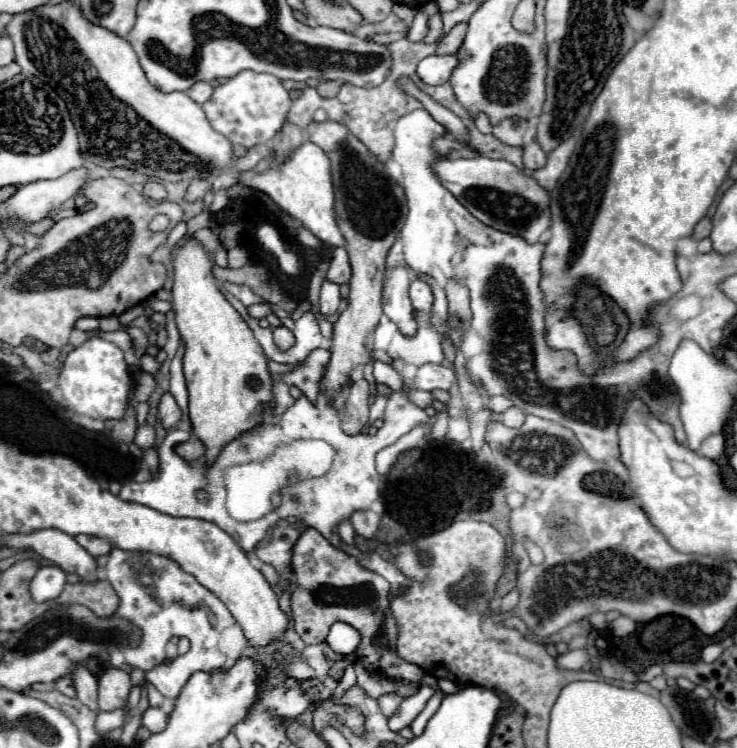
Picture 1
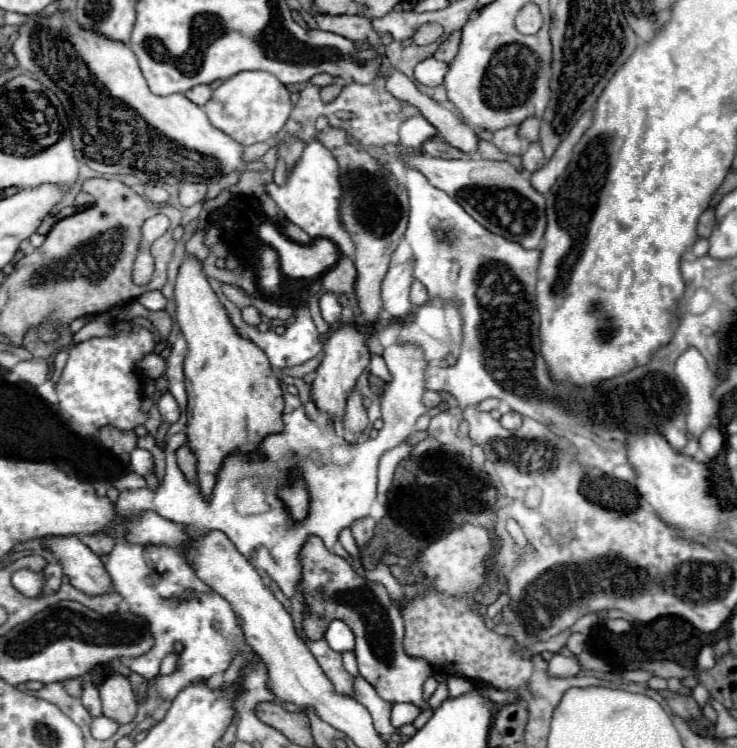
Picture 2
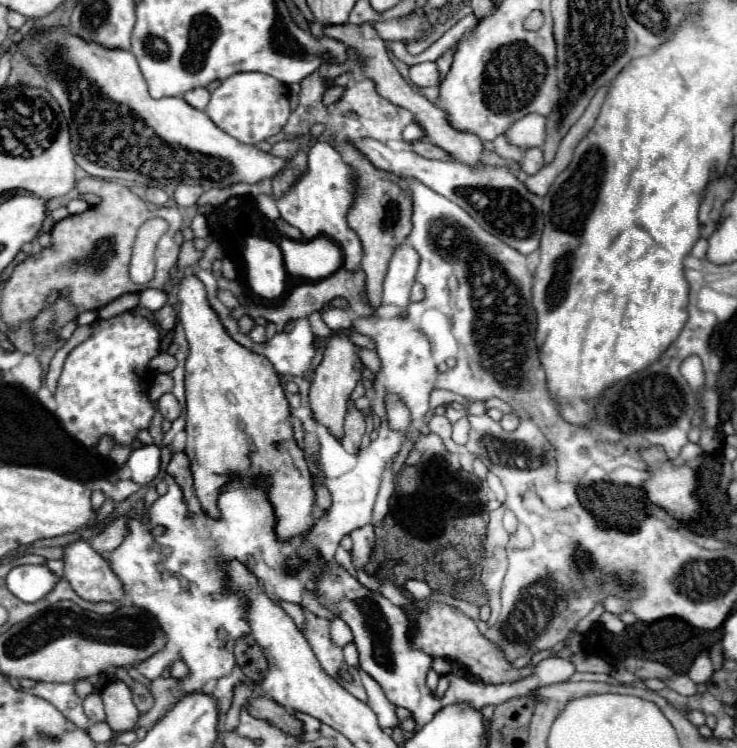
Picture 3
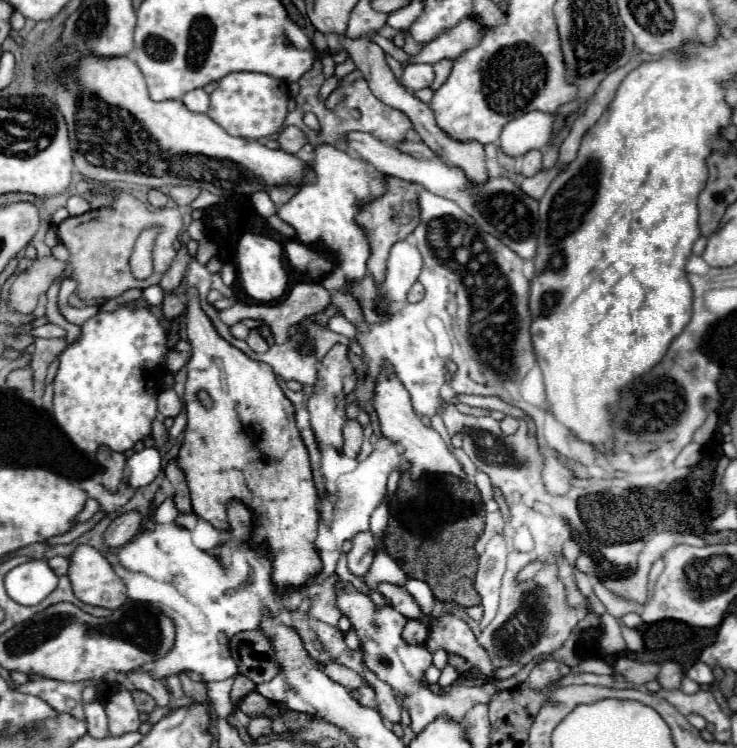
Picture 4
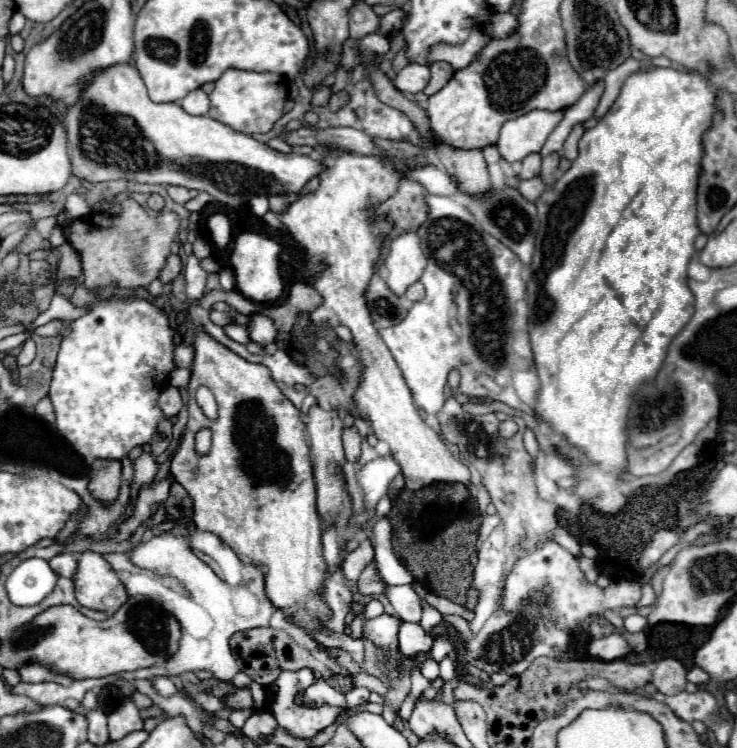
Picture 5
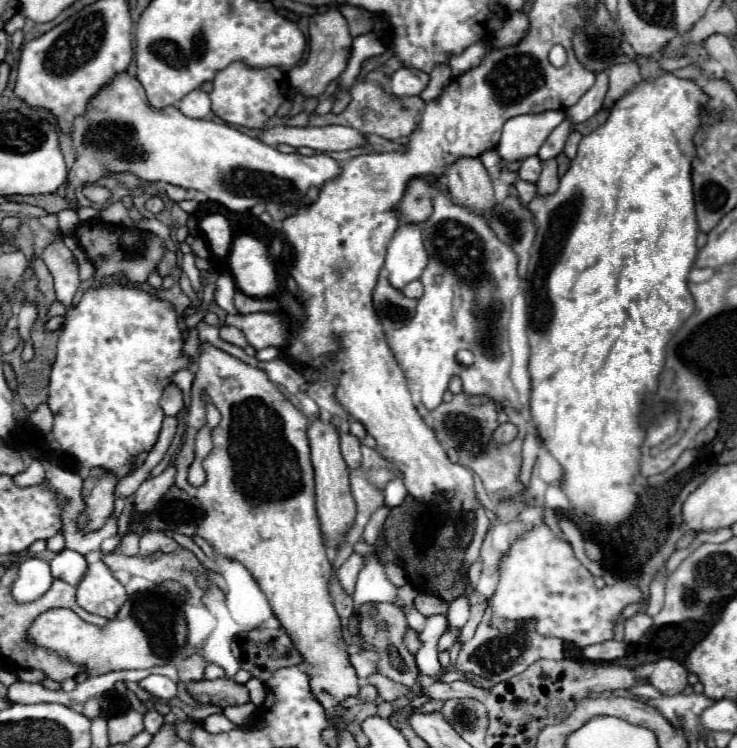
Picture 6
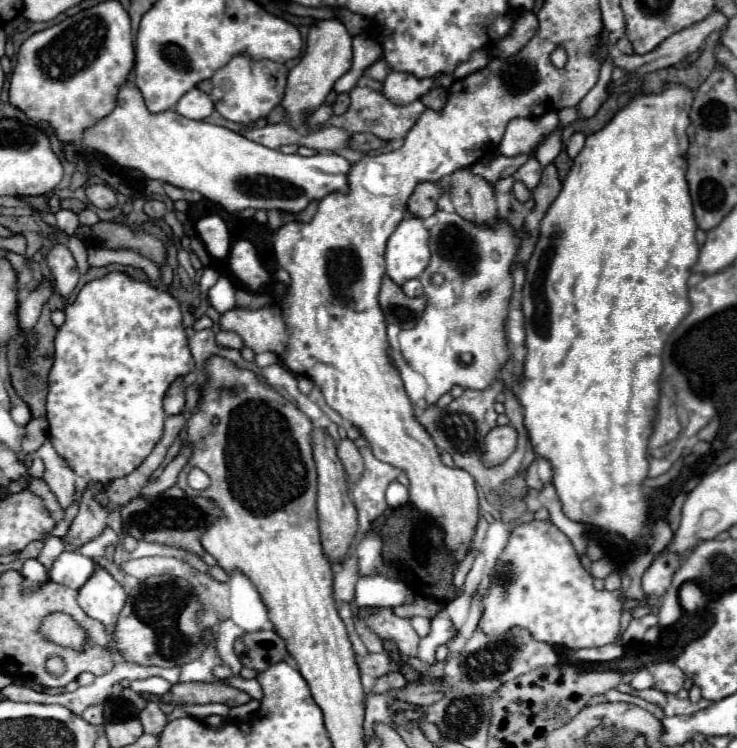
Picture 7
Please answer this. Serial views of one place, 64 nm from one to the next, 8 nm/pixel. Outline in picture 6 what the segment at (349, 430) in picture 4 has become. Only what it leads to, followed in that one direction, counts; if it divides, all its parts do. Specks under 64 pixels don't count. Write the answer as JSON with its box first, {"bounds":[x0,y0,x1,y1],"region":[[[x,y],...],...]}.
{"bounds":[340,434,362,470],"region":[[[340,434],[340,450],[342,458],[348,464],[350,470],[358,470],[362,466],[362,454],[360,454],[360,440],[352,434]]]}

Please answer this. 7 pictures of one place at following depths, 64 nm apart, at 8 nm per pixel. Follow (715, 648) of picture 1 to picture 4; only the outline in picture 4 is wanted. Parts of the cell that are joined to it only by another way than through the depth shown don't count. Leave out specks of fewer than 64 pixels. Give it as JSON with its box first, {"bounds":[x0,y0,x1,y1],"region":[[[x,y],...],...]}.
{"bounds":[686,662,714,684],"region":[[[696,662],[696,664],[686,672],[686,676],[692,678],[694,682],[698,682],[698,684],[712,684],[712,680],[714,680],[712,670],[710,670],[706,664],[702,664],[702,662]]]}

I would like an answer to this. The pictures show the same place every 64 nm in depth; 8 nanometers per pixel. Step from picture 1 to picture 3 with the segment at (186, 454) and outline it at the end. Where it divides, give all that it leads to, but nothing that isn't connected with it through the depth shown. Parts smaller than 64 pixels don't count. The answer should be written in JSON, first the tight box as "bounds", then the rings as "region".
{"bounds":[166,452,194,502],"region":[[[178,452],[178,454],[174,454],[174,458],[170,460],[170,464],[168,464],[166,472],[168,472],[168,474],[174,478],[174,480],[176,480],[176,484],[180,484],[180,488],[182,488],[182,492],[184,492],[184,500],[188,502],[188,500],[192,498],[192,492],[194,492],[194,488],[192,488],[190,462],[188,462],[186,454],[184,454],[184,452]]]}

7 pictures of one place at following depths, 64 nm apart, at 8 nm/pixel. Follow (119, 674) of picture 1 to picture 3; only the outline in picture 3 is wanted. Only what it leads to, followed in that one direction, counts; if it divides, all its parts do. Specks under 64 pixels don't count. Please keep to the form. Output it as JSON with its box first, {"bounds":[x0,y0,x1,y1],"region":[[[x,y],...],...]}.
{"bounds":[102,682,140,732],"region":[[[112,682],[102,690],[102,702],[106,708],[106,722],[112,732],[134,730],[140,718],[138,708],[132,702],[132,692],[124,682]]]}

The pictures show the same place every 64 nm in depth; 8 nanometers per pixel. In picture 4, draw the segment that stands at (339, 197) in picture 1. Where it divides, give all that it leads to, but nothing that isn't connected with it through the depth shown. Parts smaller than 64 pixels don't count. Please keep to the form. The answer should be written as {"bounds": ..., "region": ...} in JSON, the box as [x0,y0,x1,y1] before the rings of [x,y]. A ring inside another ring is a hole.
{"bounds":[308,178,420,452],"region":[[[388,178],[388,190],[382,198],[370,202],[368,206],[364,206],[358,216],[356,222],[364,228],[370,248],[372,248],[372,256],[368,260],[368,272],[374,276],[374,280],[378,284],[384,282],[384,270],[386,270],[386,260],[390,254],[390,248],[394,242],[406,238],[418,224],[420,224],[420,206],[418,206],[418,188],[412,182],[400,180],[400,178]],[[336,344],[324,358],[322,366],[318,370],[318,382],[316,382],[316,394],[308,400],[308,412],[310,412],[310,428],[314,432],[314,438],[318,446],[330,446],[338,452],[342,452],[342,428],[346,424],[344,416],[344,396],[352,392],[356,384],[356,374],[346,366],[346,346]],[[322,390],[322,394],[320,394]]]}

